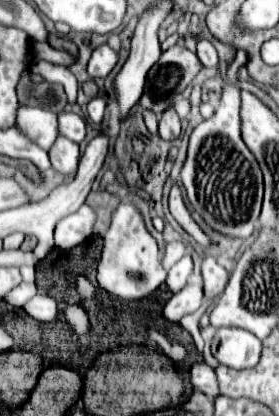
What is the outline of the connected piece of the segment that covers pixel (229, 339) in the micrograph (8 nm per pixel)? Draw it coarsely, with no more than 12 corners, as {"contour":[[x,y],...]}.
{"contour":[[219,328],[211,352],[235,370],[259,362],[261,340]]}

